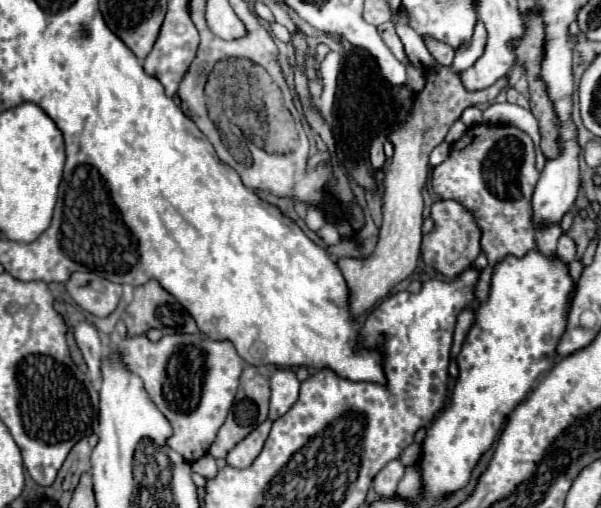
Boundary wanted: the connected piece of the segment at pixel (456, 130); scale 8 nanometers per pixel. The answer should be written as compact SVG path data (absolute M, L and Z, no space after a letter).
M457 120L451 128L449 128L449 134L447 134L447 138L445 138L445 142L447 144L453 144L453 142L457 142L463 134L467 132L467 126L461 122L461 120Z

